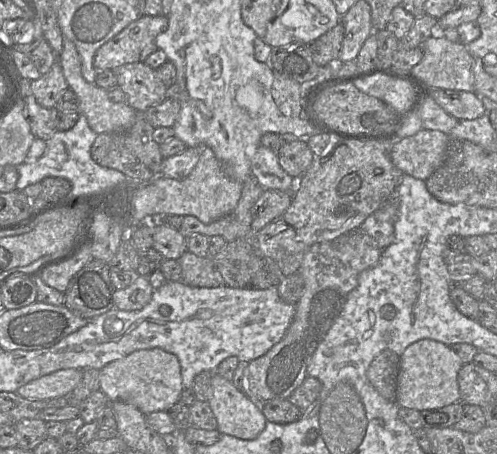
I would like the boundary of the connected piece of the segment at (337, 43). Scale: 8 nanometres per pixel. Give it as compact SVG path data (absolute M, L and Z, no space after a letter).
M341 22L309 44L313 61L322 69L330 68L339 61L344 39L344 27Z

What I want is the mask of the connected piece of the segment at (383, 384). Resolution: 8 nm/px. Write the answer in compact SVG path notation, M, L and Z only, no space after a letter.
M386 350L371 362L366 376L376 391L389 401L396 401L400 356Z

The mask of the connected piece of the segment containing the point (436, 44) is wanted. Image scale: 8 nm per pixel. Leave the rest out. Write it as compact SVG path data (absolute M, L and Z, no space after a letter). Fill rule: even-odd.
M437 31L419 47L423 51L423 57L407 74L418 86L428 86L430 89L474 92L472 73L474 58L467 50L467 45L462 42L452 42L442 32Z

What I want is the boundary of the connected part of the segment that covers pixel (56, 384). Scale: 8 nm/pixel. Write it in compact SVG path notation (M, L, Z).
M61 369L32 380L16 393L31 400L43 400L63 396L72 391L82 380L83 369Z

